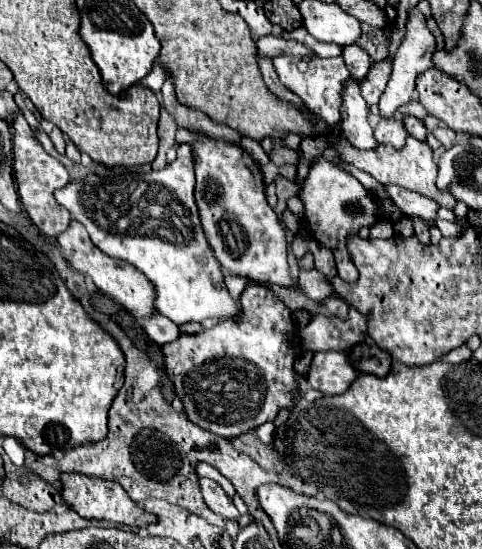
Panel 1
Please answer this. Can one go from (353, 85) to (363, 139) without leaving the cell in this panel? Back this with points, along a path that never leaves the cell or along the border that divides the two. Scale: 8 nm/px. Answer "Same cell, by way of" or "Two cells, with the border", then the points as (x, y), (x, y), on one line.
Same cell, by way of (360, 118)

